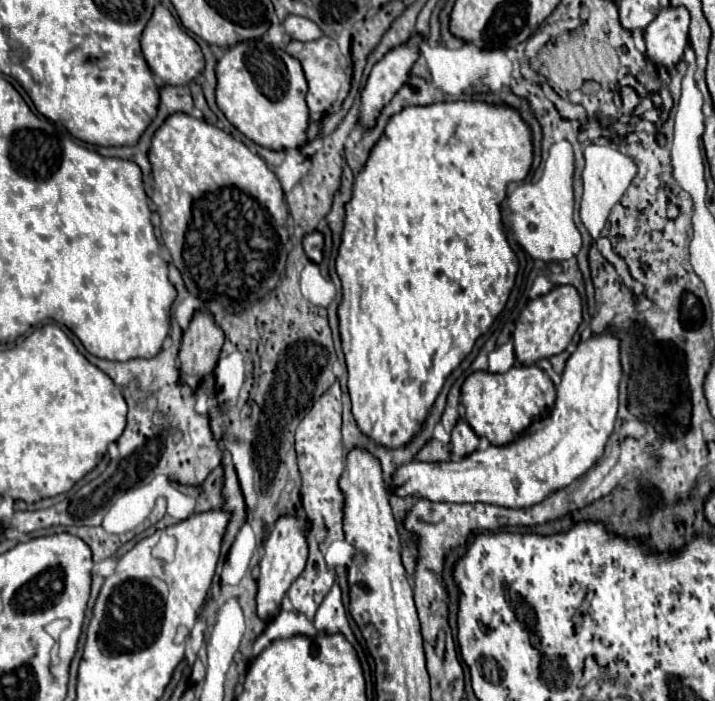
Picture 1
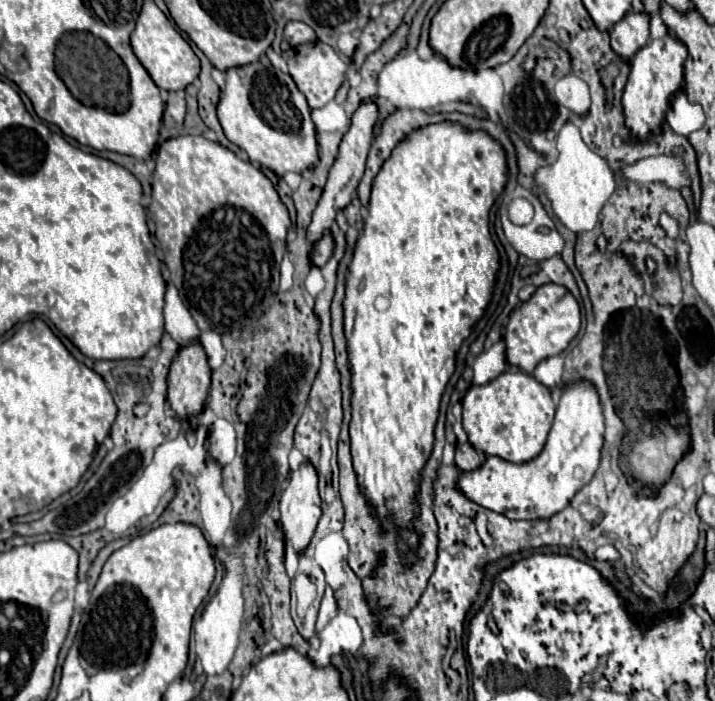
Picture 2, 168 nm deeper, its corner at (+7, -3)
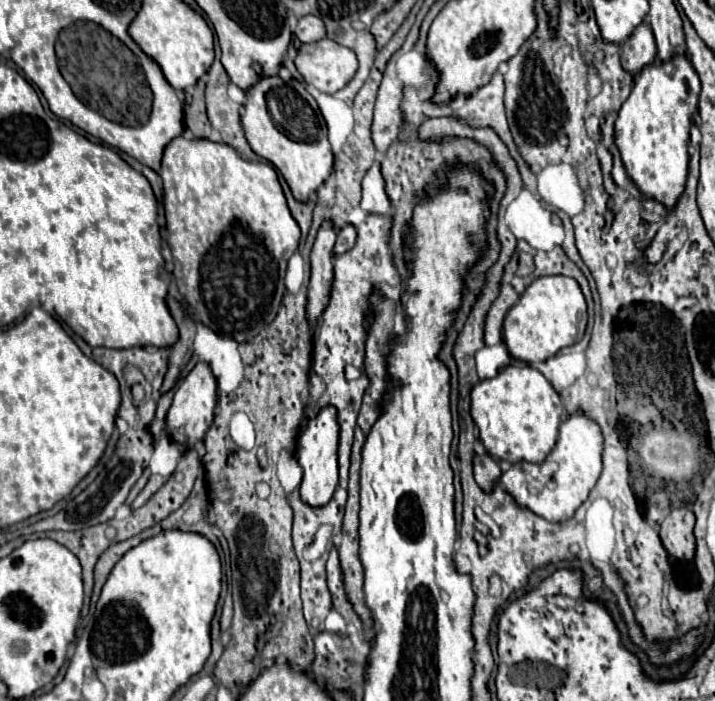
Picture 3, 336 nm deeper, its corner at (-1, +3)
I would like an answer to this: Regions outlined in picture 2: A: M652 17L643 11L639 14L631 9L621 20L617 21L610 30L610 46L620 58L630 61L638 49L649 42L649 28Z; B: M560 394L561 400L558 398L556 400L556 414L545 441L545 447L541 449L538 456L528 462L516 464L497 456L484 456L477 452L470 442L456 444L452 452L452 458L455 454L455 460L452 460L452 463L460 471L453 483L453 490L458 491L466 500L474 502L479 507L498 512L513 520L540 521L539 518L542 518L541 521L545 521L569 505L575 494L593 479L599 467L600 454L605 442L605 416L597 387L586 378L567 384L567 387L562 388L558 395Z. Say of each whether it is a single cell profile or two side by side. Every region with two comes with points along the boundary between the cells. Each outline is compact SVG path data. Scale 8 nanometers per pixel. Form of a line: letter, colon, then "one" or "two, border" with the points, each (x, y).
A: one
B: two, border (485, 456), (477, 467), (468, 471), (460, 471)

